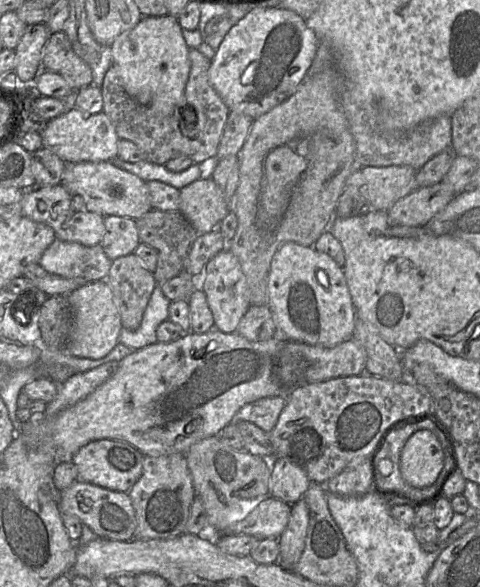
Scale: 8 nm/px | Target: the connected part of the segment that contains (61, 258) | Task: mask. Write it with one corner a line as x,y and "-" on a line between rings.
56,238
44,251
38,264
48,273
84,282
105,281
112,261
101,244
84,246

